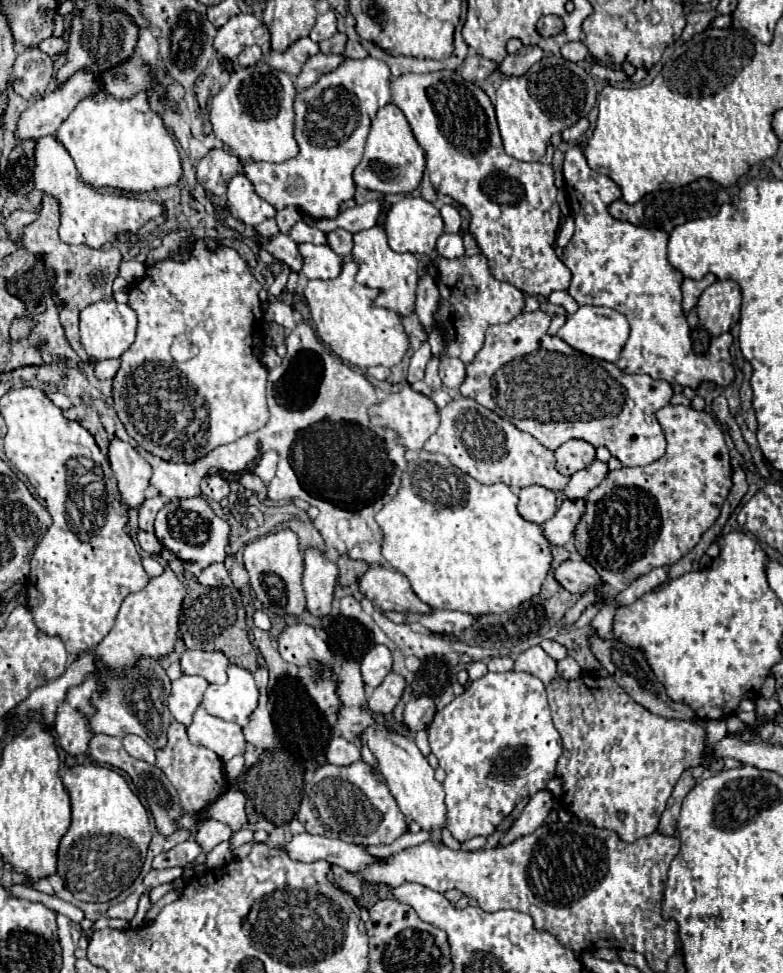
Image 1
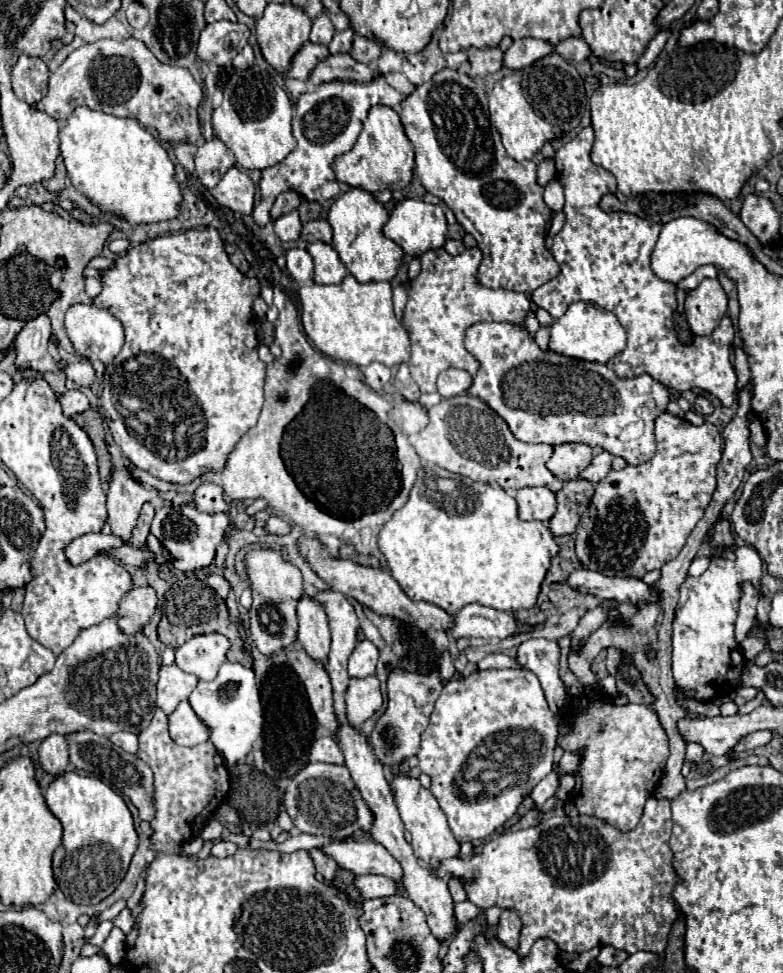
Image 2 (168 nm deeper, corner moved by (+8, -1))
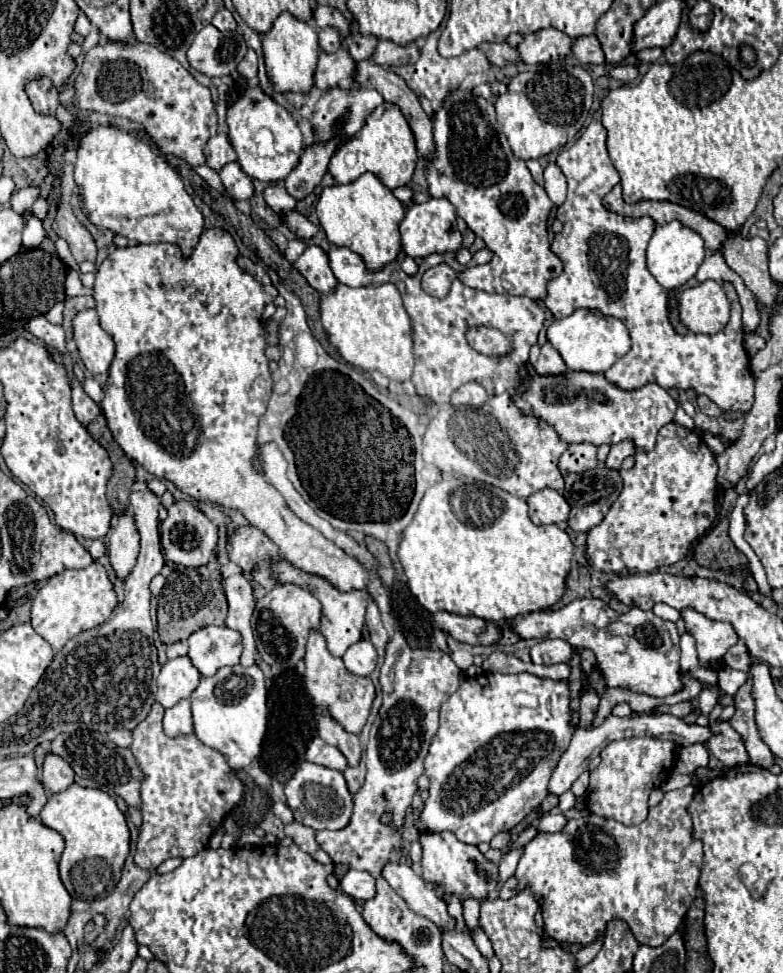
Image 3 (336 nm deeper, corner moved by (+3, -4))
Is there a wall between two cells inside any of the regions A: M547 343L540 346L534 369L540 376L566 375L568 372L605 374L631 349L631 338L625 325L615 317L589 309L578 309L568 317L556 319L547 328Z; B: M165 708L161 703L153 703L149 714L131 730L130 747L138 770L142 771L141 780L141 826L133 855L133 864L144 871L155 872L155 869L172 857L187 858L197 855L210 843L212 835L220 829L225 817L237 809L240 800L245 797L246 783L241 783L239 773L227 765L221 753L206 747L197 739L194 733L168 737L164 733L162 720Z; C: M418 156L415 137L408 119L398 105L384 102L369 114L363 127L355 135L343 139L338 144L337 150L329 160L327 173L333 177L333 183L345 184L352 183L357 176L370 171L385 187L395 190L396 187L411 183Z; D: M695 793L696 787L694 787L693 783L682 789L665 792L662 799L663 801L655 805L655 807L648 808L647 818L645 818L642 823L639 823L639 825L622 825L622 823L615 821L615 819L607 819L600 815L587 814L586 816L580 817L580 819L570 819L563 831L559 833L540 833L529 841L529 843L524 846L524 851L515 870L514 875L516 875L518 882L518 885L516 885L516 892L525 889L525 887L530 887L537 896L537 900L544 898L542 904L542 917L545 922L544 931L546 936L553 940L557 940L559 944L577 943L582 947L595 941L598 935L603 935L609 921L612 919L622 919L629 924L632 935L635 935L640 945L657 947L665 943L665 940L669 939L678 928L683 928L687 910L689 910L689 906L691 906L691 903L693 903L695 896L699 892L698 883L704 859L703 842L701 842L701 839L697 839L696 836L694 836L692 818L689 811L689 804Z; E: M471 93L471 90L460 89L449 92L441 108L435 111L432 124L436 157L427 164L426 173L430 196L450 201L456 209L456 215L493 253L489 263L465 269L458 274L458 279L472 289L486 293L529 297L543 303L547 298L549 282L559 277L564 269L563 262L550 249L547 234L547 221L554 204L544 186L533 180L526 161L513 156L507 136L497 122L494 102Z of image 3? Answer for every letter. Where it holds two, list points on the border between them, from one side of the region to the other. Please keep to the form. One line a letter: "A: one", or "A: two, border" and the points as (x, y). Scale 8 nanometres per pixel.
A: two, border (548, 341), (558, 352), (570, 371)
B: one
C: one
D: one
E: one

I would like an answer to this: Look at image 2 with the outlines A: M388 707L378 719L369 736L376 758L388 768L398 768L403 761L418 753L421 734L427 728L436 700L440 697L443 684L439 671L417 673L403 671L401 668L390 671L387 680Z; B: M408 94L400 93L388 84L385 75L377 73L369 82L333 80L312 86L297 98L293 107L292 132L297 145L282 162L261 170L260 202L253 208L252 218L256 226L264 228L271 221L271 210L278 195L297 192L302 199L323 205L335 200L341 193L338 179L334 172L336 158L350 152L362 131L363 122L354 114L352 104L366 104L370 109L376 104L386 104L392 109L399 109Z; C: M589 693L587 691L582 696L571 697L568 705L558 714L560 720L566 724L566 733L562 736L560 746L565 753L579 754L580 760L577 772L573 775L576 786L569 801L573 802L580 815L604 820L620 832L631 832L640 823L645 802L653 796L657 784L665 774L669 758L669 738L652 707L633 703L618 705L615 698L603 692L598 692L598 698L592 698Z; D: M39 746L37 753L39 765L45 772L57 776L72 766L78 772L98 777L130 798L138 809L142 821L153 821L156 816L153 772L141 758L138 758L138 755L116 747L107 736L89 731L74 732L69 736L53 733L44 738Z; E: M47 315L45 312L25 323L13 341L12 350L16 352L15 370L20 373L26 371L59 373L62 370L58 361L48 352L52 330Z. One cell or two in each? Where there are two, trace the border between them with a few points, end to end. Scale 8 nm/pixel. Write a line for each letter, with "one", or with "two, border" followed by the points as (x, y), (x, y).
A: one
B: one
C: one
D: two, border (67, 736), (68, 762), (70, 765)
E: one

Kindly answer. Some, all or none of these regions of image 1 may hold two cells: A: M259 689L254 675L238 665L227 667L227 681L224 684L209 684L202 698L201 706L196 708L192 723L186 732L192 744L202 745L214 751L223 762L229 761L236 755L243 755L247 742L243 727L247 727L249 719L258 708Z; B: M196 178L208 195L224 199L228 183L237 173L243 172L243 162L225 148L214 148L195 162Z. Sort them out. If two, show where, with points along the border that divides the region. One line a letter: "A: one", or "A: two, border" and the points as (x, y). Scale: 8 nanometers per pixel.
A: two, border (200, 706), (210, 714), (235, 722), (242, 728)
B: one

